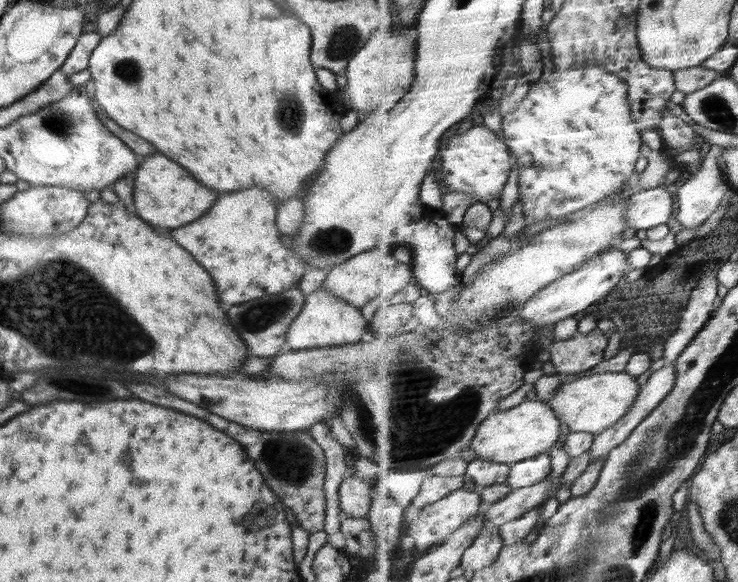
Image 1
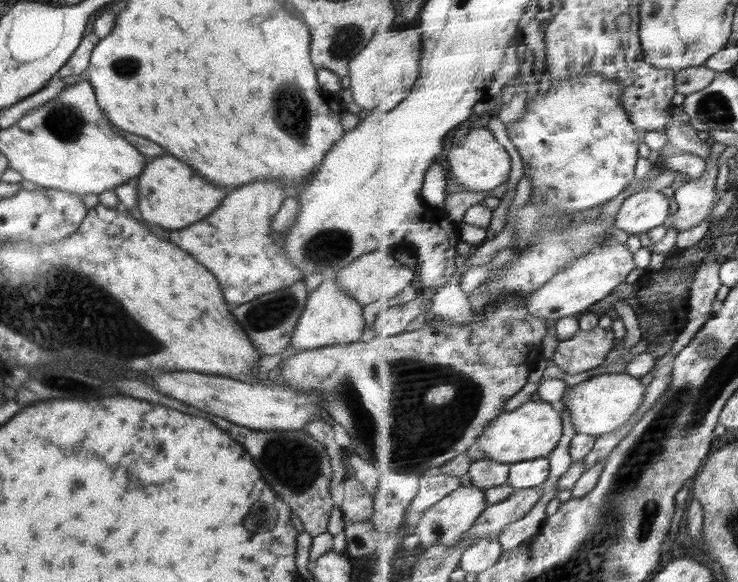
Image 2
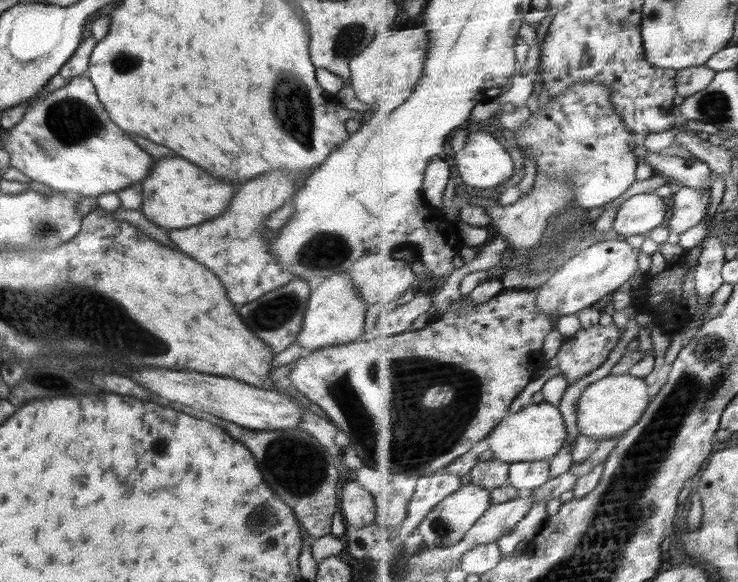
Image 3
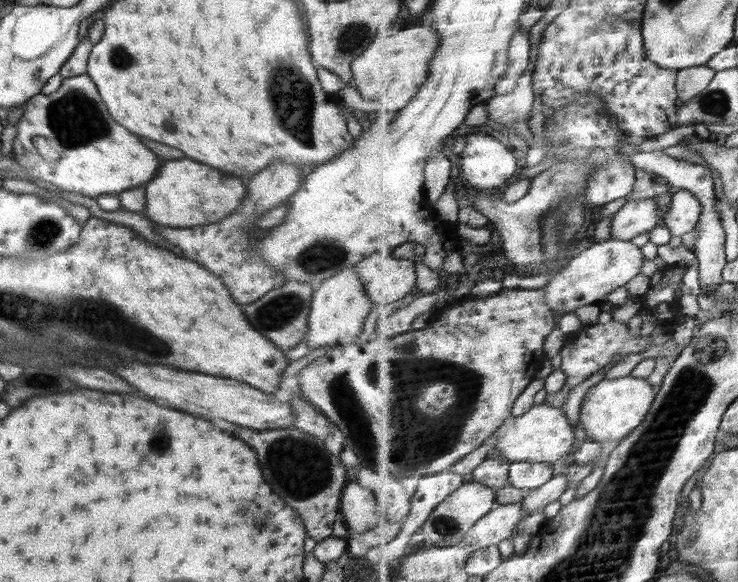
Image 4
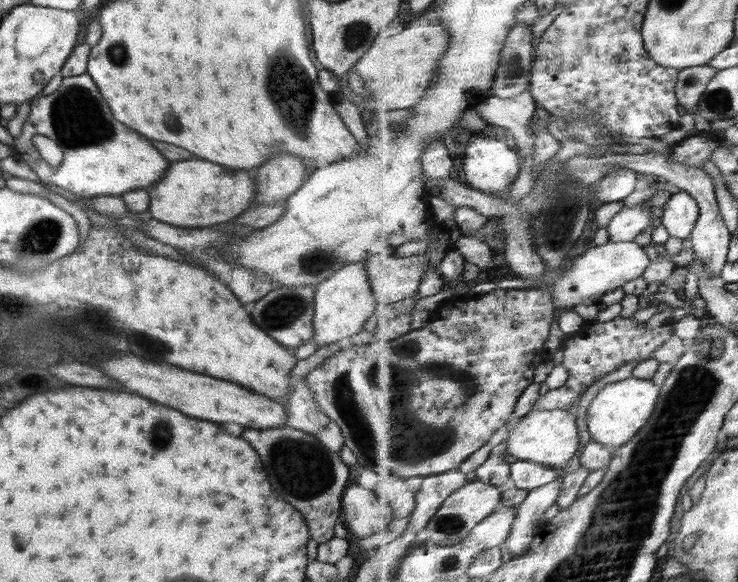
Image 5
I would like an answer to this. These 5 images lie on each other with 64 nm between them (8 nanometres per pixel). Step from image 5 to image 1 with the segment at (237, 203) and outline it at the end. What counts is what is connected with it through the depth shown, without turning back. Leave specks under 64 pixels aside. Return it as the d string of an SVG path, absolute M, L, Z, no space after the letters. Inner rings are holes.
M150 154L140 161L135 170L133 204L136 214L154 227L178 228L200 218L212 205L218 192L210 192L200 186L184 168L164 158L162 154Z

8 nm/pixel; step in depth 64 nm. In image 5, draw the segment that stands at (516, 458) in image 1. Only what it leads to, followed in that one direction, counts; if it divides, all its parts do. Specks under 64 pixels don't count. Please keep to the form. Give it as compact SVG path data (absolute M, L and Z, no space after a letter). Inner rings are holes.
M569 409L530 411L524 419L511 429L508 450L517 459L539 462L551 467L566 467L568 462L580 452L580 430L576 413Z

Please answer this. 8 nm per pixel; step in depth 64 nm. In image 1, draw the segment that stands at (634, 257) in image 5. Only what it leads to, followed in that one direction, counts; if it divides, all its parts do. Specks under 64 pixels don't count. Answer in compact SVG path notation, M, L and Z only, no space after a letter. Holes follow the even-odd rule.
M615 247L600 257L588 261L576 273L568 274L556 283L549 285L544 291L531 298L521 310L521 318L534 327L556 325L558 322L573 318L579 312L590 308L600 298L604 299L612 293L612 289L620 284L620 280L630 271L629 254L620 247Z

